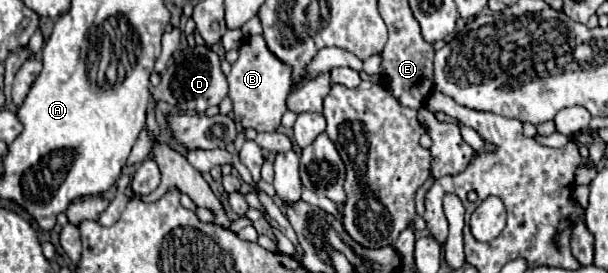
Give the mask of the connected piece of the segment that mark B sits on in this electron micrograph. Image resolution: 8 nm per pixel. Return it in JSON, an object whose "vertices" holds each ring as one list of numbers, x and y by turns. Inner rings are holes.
{"vertices":[[254,35,248,37,240,47,240,57,228,75,228,87,228,97,234,105,234,117,244,129,252,127,256,131,276,131,286,111,286,97,292,93,296,83,292,81,292,67,268,51,262,35]]}

